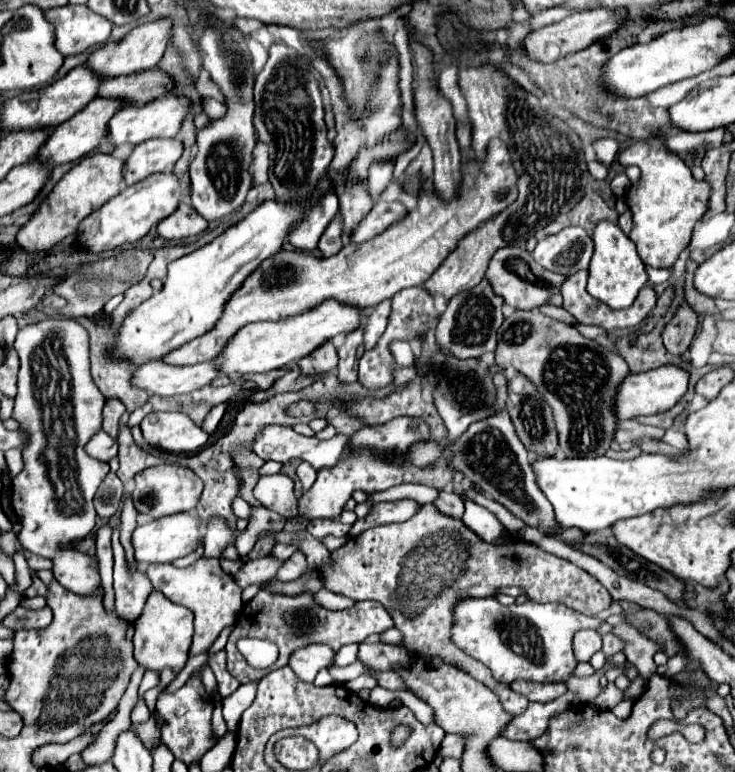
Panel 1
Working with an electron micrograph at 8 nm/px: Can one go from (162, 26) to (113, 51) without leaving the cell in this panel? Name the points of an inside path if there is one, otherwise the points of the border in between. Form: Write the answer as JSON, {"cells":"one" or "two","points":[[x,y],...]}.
{"cells":"one","points":[[139,35]]}

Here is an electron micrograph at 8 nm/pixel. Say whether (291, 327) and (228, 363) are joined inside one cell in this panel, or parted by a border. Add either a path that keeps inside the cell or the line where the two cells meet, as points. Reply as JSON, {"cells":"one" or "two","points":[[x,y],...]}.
{"cells":"one","points":[[261,348]]}

